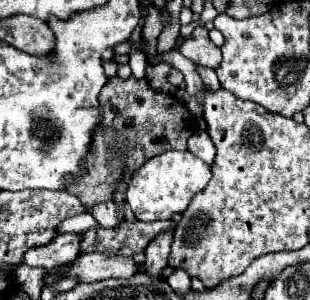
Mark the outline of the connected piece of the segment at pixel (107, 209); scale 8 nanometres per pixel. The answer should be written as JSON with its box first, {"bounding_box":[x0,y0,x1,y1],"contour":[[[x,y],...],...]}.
{"bounding_box":[91,201,118,228],"contour":[[[113,201],[98,204],[91,214],[97,223],[105,228],[112,228],[118,224],[116,205]]]}

